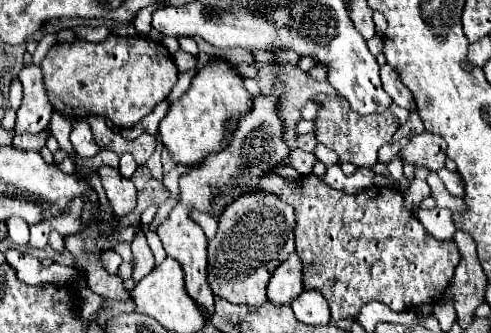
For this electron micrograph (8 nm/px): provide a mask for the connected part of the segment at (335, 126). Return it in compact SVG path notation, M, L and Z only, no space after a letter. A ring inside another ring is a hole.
M316 95L314 99L318 99L322 103L322 109L316 115L316 137L320 143L324 143L326 147L330 147L332 151L336 151L336 155L340 157L340 161L348 161L356 167L374 167L378 161L378 149L388 143L392 139L392 135L398 129L398 119L392 115L392 111L384 111L384 113L376 113L376 115L360 115L354 113L350 109L350 105L346 105L346 101L342 101L342 97L332 97L332 95Z

